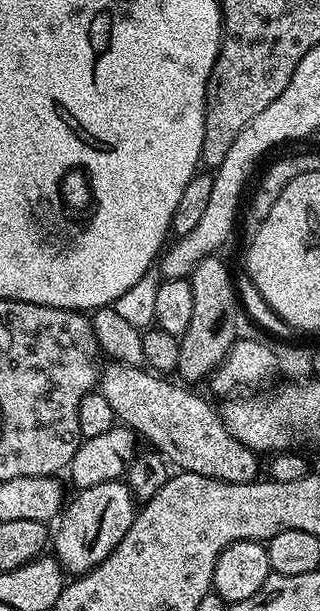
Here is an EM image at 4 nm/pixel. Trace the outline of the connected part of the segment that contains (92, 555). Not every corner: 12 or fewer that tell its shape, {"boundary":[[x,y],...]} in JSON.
{"boundary":[[123,479],[81,488],[54,528],[65,573],[91,572],[138,504]]}

